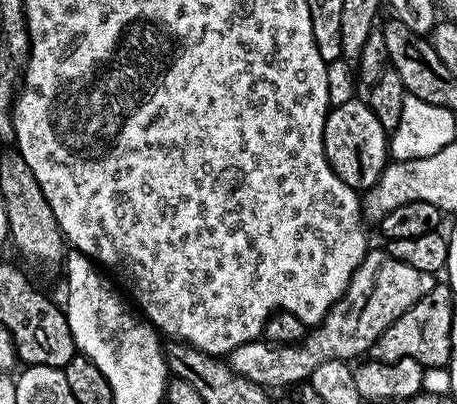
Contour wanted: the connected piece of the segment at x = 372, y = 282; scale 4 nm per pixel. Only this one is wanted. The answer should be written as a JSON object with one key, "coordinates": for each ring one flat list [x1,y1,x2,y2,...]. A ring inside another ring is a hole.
{"coordinates":[[370,249,354,272,345,297,330,308,321,325,312,327,306,333,299,348,277,345,266,340,248,342,227,355,229,367,234,374,266,388,296,387,309,379,311,372,315,372,315,368,319,368,319,364,327,360,360,359,360,354,369,352,380,334,393,321,399,319,399,316,407,312,427,292,431,292,434,283,434,275,419,272,419,268,411,268,411,264,395,260,395,256,391,256,388,249]]}

